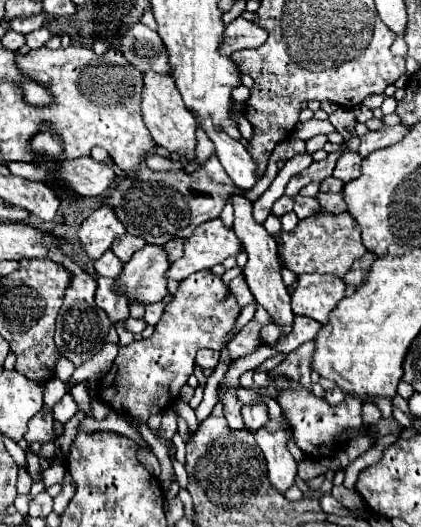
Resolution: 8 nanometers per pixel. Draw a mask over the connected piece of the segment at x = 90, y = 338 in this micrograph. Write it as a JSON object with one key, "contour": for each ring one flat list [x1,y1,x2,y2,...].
{"contour":[[58,249,50,251,50,259,54,263,66,267,66,271,72,275,70,285,64,293,64,303,62,303,58,317,56,317,54,341,60,349,60,353,66,359,70,359,74,363,74,367,80,367,84,361,88,361,92,355,96,355,102,349,106,335,108,335,108,329,110,329,110,321,108,321,106,313,102,313,102,309,98,309,96,303,94,303,96,281,84,269,80,269,70,257,62,257,62,253,58,253]]}

